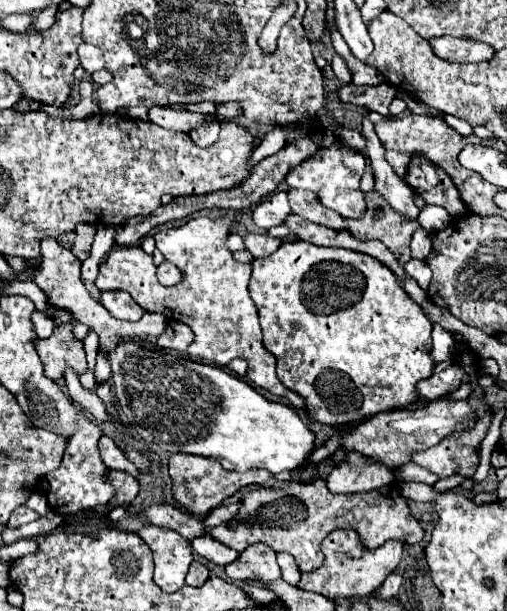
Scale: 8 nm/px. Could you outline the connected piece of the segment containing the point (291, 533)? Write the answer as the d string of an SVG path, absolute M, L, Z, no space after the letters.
M288 479L288 481L280 481L276 487L270 487L270 489L260 487L256 491L248 491L240 499L240 513L232 521L218 525L212 531L212 535L216 539L220 539L222 543L226 543L228 547L236 549L238 553L242 553L248 545L254 545L254 543L266 543L276 553L286 551L286 553L294 555L300 571L306 573L306 571L318 569L324 563L324 553L322 553L320 545L322 545L324 537L328 537L328 533L332 533L336 529L354 529L367 549L376 549L390 539L398 539L402 543L414 545L414 543L422 541L422 535L424 535L424 529L420 527L418 519L414 519L414 515L408 507L408 499L400 493L398 485L386 485L384 489L374 489L368 493L340 493L340 495L336 495L326 487L324 479L316 479L310 483L300 481L300 479Z

